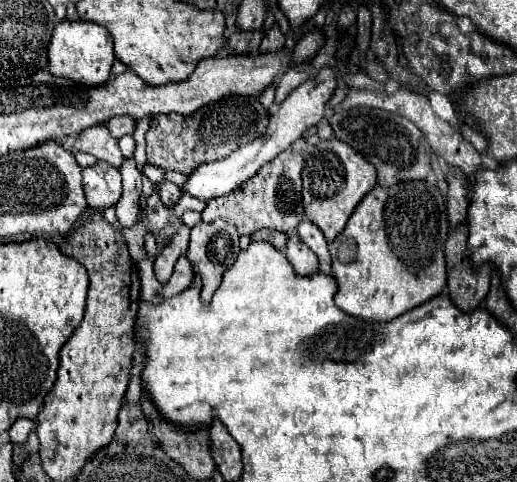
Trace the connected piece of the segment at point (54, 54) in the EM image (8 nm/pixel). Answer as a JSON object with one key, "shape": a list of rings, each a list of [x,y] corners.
{"shape":[[[62,20],[52,34],[50,46],[48,46],[48,64],[50,64],[50,74],[62,76],[86,86],[100,86],[108,82],[110,78],[110,68],[114,64],[114,44],[112,36],[108,34],[106,28],[94,24],[94,22],[70,22]]]}

